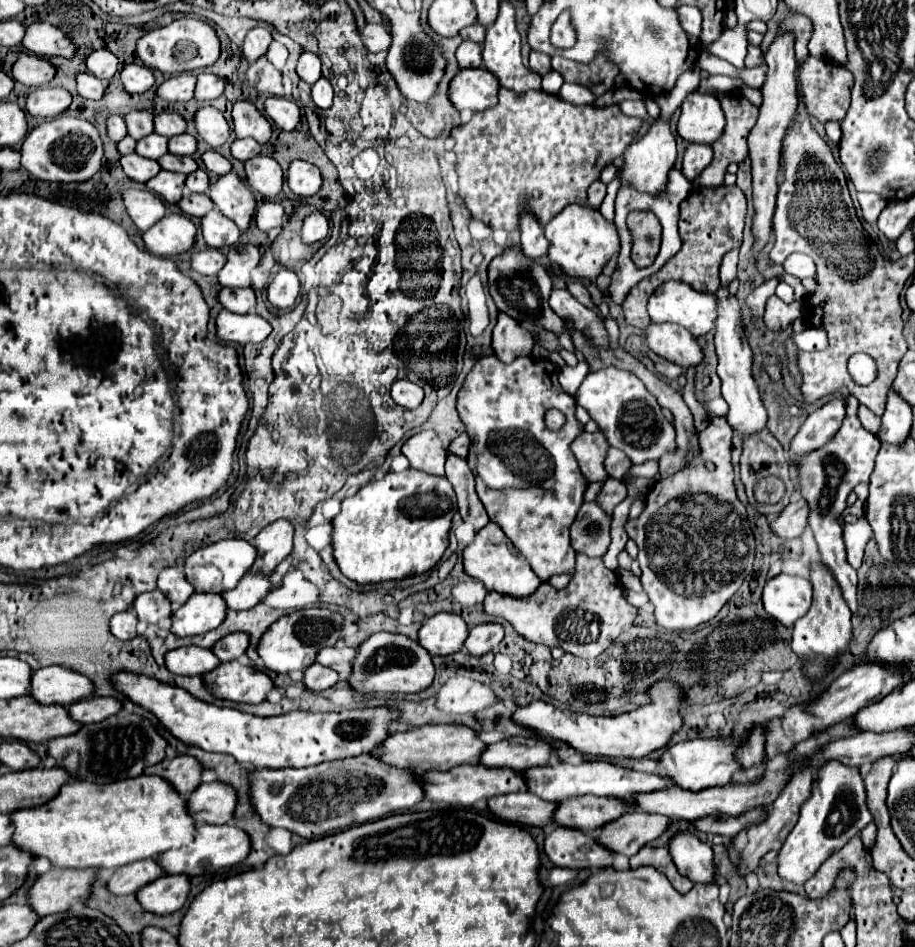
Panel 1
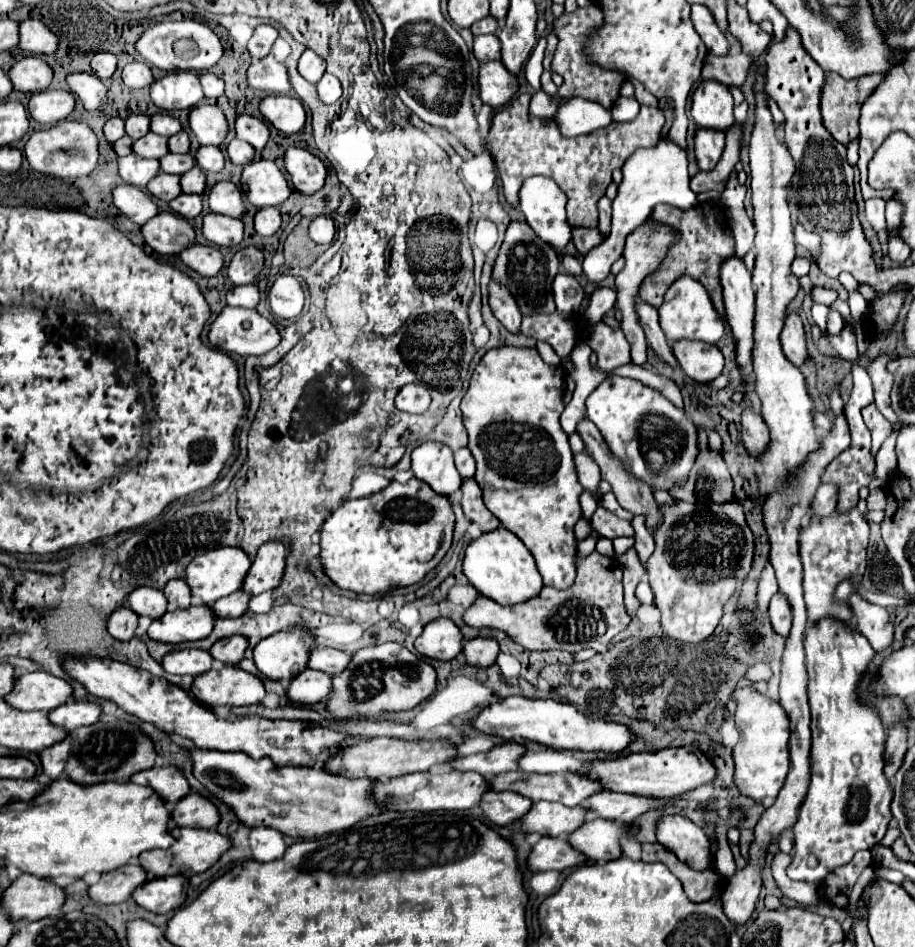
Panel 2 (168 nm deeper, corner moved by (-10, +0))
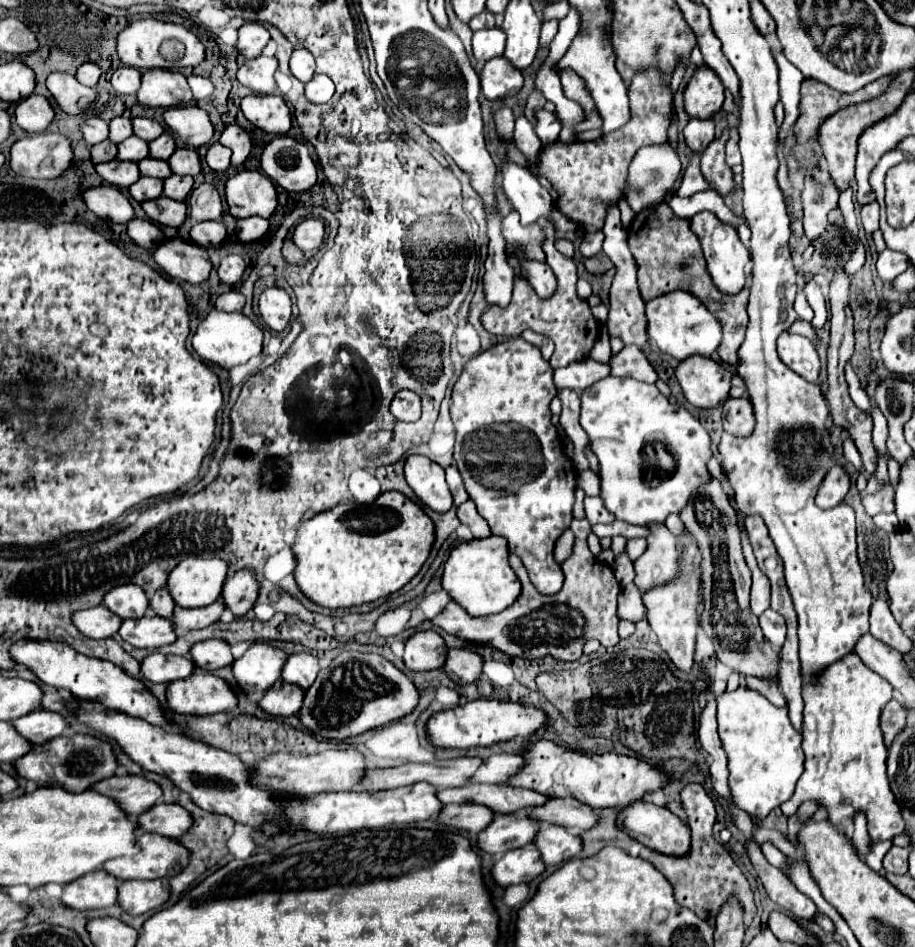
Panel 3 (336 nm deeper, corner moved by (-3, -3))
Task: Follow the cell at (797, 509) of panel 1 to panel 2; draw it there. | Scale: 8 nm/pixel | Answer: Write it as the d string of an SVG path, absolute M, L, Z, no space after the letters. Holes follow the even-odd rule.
M822 483L814 497L814 511L816 515L830 515L836 511L838 505L838 487L832 483Z

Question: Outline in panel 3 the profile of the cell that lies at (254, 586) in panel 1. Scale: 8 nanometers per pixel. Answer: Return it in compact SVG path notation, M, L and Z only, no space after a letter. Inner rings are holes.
M221 598L217 602L213 602L213 606L203 606L203 608L175 608L175 630L183 632L183 630L195 630L195 628L207 628L211 624L215 624L221 618L221 612L225 610L225 602L221 602Z

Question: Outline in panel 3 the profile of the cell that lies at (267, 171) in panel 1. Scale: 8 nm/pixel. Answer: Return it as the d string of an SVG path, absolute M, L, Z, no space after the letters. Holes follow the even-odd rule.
M241 170L225 184L225 200L235 218L271 218L277 208L275 184L257 170Z

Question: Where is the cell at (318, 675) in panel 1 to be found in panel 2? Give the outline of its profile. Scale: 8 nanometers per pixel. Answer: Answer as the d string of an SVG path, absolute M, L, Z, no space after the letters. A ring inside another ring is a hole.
M304 669L290 681L286 697L294 705L314 705L328 697L328 687L330 687L330 675L324 675L322 671Z

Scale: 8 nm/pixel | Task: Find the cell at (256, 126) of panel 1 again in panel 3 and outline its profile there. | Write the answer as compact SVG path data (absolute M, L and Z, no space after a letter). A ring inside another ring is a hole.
M229 124L229 126L223 130L219 142L221 142L223 146L229 146L229 148L233 150L233 156L231 156L233 166L243 164L243 162L247 160L247 156L251 154L251 150L253 150L251 136L247 134L245 128L241 128L241 126L237 126L237 124Z

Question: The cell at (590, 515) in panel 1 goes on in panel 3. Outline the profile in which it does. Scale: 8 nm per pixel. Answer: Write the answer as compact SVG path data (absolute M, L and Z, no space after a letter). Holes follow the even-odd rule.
M567 528L567 530L561 534L561 538L557 540L557 544L555 544L555 560L561 564L561 560L569 556L571 548L573 548L573 532Z

